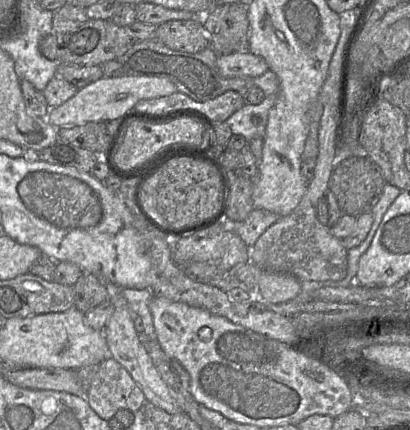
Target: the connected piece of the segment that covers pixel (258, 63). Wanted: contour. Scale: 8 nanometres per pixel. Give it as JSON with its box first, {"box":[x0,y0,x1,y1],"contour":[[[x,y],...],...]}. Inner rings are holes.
{"box":[216,51,269,78],"contour":[[[250,51],[218,55],[216,66],[219,74],[225,78],[256,78],[269,70],[266,61]]]}

